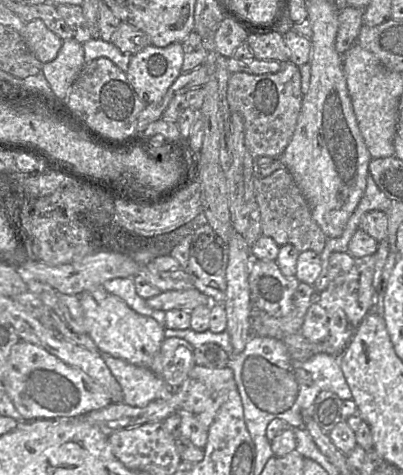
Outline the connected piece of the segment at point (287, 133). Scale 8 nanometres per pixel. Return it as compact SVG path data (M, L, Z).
M281 63L281 70L272 74L231 73L227 86L227 102L231 112L239 113L244 122L244 144L254 157L280 157L296 127L303 94L299 67Z

